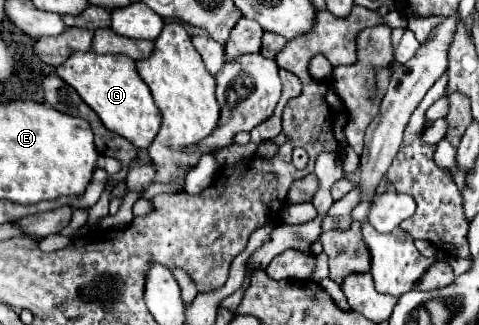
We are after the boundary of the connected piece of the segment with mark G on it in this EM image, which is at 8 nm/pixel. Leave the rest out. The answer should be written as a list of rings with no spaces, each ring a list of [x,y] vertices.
[[[73,52],[73,56],[69,56],[69,60],[57,68],[57,74],[79,92],[79,96],[97,112],[101,122],[111,132],[127,138],[141,150],[151,146],[161,126],[161,114],[131,58],[119,54],[103,56],[93,52]]]

